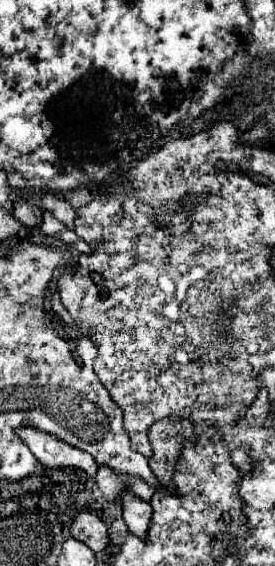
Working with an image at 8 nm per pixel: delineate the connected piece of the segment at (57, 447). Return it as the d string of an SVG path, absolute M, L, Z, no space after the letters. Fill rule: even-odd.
M33 425L17 427L17 435L27 443L31 453L47 467L67 467L67 465L71 465L71 467L83 469L91 477L99 469L99 465L95 463L95 459L89 453L61 441L59 437L53 437L51 433L33 429Z

